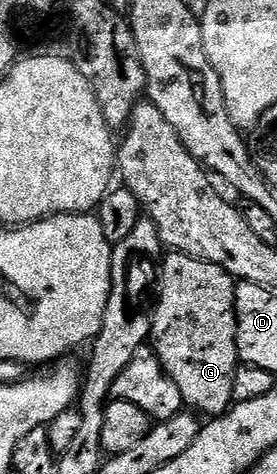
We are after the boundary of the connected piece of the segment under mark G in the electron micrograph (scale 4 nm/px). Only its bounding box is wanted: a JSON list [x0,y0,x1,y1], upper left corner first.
[151,252,238,416]

